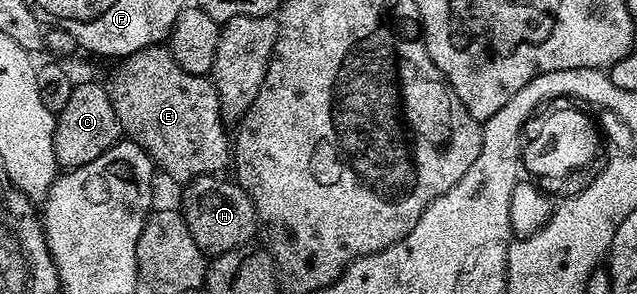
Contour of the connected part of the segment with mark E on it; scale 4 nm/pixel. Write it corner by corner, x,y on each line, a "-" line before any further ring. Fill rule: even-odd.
159,44
156,46
149,46
144,48
140,52
132,52
128,57
121,59
117,63
118,66
114,70
114,75
111,76
110,82
108,81
108,89
110,91
110,99
112,100
112,108
116,112
116,120
122,125
123,135
129,141
136,143
140,148
144,148
144,152
151,160
154,161
155,167
159,171
162,170
166,174
171,174
174,178
183,178
183,180
189,180
191,178
199,178
205,174
218,174
225,166
229,167
232,162
232,138
228,133
226,135
227,123
224,121
224,115
222,112
222,105
218,99
218,93
214,87
213,81
209,77
193,74
192,72
184,72
184,68
180,68
180,64
176,64
176,60
170,54
169,49
165,45

